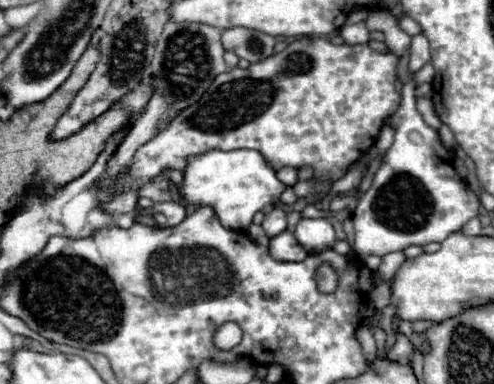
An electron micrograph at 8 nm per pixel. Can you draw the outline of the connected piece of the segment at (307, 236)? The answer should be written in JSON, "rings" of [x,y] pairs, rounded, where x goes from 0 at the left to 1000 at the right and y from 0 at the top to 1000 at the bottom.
{"rings":[[[607,570],[595,602],[603,633],[619,643],[623,659],[648,659],[656,648],[672,648],[680,633],[676,591],[664,570]]]}

